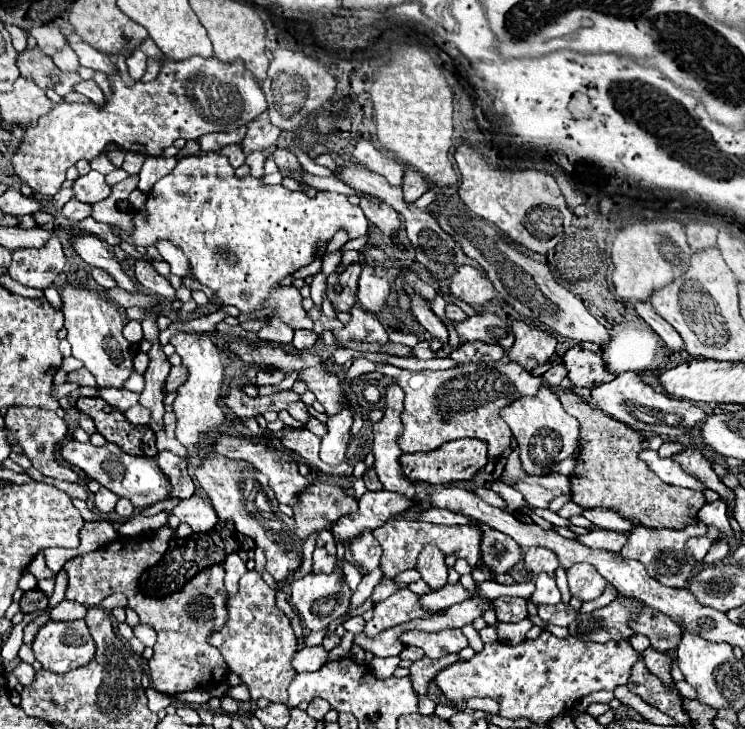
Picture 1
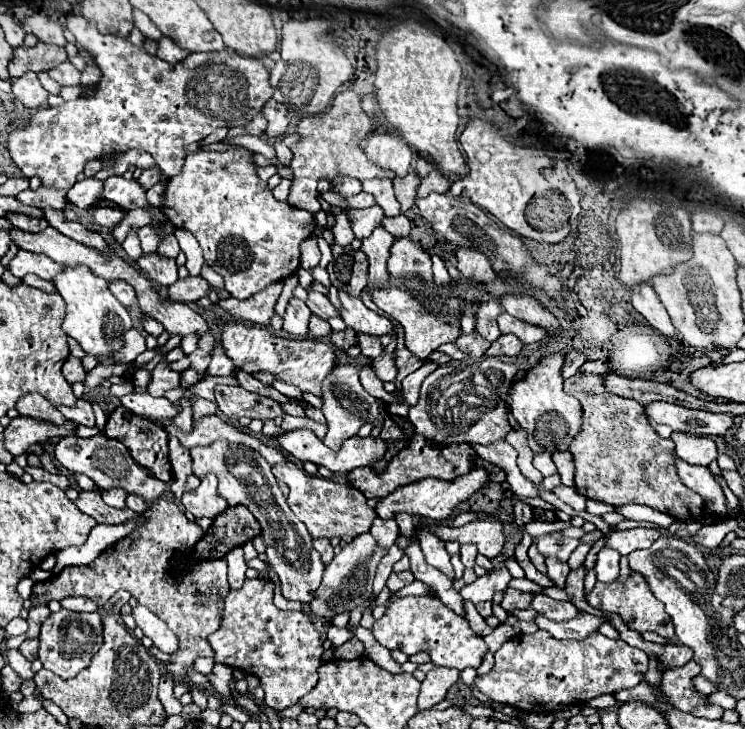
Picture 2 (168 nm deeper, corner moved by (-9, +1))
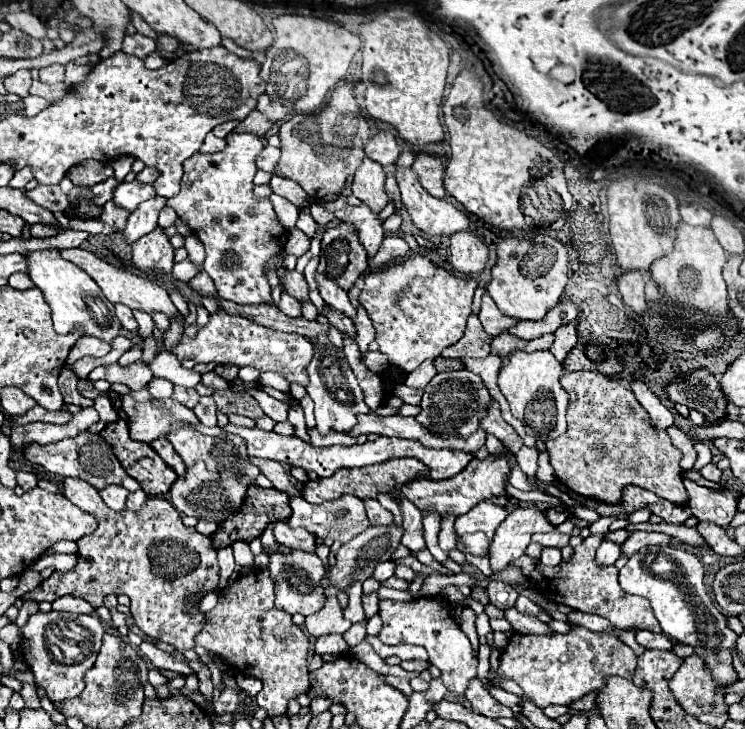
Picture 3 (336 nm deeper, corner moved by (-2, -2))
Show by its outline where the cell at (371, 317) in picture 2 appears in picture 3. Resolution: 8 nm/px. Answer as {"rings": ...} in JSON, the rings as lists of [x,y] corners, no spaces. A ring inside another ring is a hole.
{"rings":[[[316,272],[316,284],[318,284],[318,292],[324,298],[324,302],[336,310],[340,310],[342,314],[346,314],[348,318],[352,318],[356,314],[356,308],[352,306],[352,302],[348,300],[348,294],[330,278],[326,278],[324,274]]]}

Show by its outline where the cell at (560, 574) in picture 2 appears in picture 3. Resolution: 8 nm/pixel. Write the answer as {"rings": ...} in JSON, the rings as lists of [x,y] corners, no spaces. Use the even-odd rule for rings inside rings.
{"rings":[[[544,548],[542,550],[540,562],[544,566],[556,566],[556,564],[560,564],[560,560],[562,560],[562,556],[560,556],[560,550],[558,548]]]}

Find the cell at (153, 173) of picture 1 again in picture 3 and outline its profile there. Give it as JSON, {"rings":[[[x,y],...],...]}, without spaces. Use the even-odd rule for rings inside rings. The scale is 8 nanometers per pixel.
{"rings":[[[272,176],[270,186],[272,186],[274,194],[284,196],[284,198],[290,200],[292,204],[296,204],[298,208],[302,208],[302,206],[310,206],[310,204],[312,204],[312,200],[308,198],[308,194],[306,194],[306,192],[304,192],[296,182],[292,182],[292,180],[288,180],[288,178]]]}

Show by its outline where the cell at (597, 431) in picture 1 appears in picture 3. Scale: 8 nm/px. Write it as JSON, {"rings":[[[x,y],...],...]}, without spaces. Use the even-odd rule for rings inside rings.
{"rings":[[[564,372],[560,382],[568,392],[568,412],[566,412],[568,430],[558,438],[548,440],[546,450],[550,454],[554,474],[564,486],[568,486],[578,496],[592,498],[604,504],[618,504],[622,500],[622,490],[628,484],[646,488],[674,504],[686,502],[686,488],[682,484],[680,468],[682,452],[672,446],[670,436],[664,430],[652,426],[648,412],[638,404],[628,386],[624,386],[616,378],[598,372]]]}

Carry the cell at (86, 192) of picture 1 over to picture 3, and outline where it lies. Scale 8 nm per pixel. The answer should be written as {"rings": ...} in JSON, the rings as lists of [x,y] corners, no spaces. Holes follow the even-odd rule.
{"rings":[[[138,180],[122,182],[114,192],[114,202],[118,206],[126,208],[128,212],[134,212],[140,202],[154,198],[154,194],[156,194],[156,190],[154,190],[152,184],[142,184]]]}

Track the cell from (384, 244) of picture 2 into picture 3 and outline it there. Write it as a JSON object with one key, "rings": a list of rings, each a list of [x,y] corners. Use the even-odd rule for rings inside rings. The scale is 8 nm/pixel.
{"rings":[[[366,204],[352,208],[346,206],[342,210],[336,210],[334,216],[340,221],[352,222],[358,226],[360,232],[360,240],[364,244],[364,248],[368,250],[368,256],[374,256],[384,240],[384,228],[382,228],[382,220],[378,220],[378,214],[374,214]]]}

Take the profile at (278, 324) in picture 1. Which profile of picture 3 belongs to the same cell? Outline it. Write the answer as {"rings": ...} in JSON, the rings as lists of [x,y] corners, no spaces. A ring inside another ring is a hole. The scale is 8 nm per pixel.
{"rings":[[[282,292],[282,300],[280,300],[278,308],[280,308],[286,316],[292,316],[292,318],[298,318],[298,316],[300,316],[300,304],[298,304],[298,300],[294,300],[294,298],[288,296],[286,292]]]}

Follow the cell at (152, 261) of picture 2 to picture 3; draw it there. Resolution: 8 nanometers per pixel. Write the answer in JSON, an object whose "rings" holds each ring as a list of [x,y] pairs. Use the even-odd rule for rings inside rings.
{"rings":[[[158,226],[150,234],[142,236],[132,244],[134,250],[134,266],[140,270],[162,270],[170,272],[174,264],[174,248],[170,244],[170,238],[164,234],[164,230]]]}

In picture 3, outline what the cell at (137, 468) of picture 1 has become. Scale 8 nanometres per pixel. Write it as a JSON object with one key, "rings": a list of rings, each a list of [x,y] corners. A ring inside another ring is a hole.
{"rings":[[[82,432],[82,434],[74,436],[74,438],[64,438],[60,442],[46,444],[46,446],[40,446],[40,444],[32,442],[28,446],[24,446],[24,458],[28,462],[32,462],[32,464],[42,466],[46,472],[52,472],[52,474],[58,474],[58,476],[80,478],[80,480],[88,482],[90,486],[94,486],[98,490],[106,488],[108,484],[120,484],[120,486],[124,486],[130,492],[140,488],[136,484],[136,480],[126,474],[126,470],[122,468],[118,458],[114,458],[114,452],[112,452],[110,444],[100,434]]]}

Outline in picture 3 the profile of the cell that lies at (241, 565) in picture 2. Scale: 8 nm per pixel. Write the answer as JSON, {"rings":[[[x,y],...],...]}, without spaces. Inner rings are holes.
{"rings":[[[232,546],[220,548],[218,550],[218,562],[220,562],[220,588],[224,588],[234,572],[234,556],[232,556]]]}

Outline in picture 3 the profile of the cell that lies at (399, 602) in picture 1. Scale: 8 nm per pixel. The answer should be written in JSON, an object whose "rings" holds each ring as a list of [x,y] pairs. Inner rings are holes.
{"rings":[[[432,596],[432,598],[416,598],[412,602],[394,602],[394,600],[380,600],[380,618],[384,622],[382,632],[378,638],[384,644],[416,644],[424,646],[430,656],[430,664],[440,668],[442,672],[442,682],[444,686],[454,692],[454,694],[464,694],[470,680],[476,676],[476,654],[470,646],[470,640],[466,634],[460,630],[460,626],[452,618],[450,602],[444,600],[442,596]]]}

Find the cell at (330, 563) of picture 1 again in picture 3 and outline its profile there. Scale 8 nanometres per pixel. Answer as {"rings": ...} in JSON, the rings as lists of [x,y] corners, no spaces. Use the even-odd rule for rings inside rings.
{"rings":[[[278,522],[274,526],[274,538],[278,544],[288,546],[292,550],[314,550],[316,548],[316,540],[310,532],[306,532],[304,528],[290,528],[286,522]]]}

